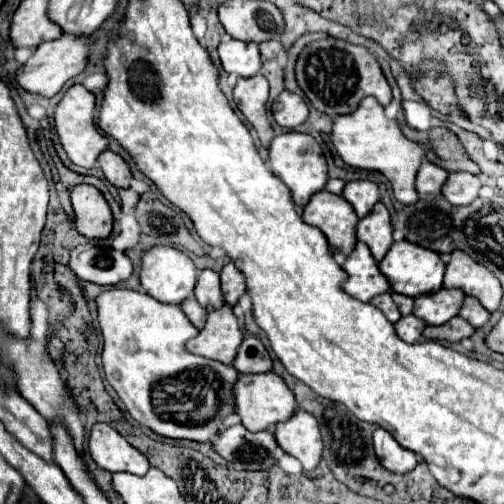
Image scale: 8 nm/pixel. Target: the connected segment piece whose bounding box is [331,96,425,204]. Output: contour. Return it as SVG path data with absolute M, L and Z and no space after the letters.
M373 96L363 98L355 112L337 116L333 120L331 142L347 166L381 172L391 182L393 194L401 204L417 202L415 172L419 170L419 164L425 160L425 150L417 142L411 142L409 138L403 136L397 122L385 116L383 106Z

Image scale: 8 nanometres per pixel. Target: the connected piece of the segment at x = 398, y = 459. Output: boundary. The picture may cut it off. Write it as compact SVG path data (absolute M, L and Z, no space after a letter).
M377 428L373 434L373 446L379 462L397 474L411 472L417 466L417 456L415 452L403 448L387 430Z

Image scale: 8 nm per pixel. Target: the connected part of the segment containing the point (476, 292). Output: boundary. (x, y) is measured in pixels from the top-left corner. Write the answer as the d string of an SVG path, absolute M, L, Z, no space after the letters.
M461 250L451 252L451 260L445 266L443 288L459 288L467 296L475 296L489 312L495 312L501 302L499 280L495 280L485 266Z

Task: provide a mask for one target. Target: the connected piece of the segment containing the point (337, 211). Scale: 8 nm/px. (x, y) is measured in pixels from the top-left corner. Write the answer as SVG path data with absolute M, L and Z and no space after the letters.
M327 190L315 192L315 196L311 196L303 208L303 222L319 228L325 234L329 246L345 256L357 244L355 226L359 218L355 216L351 204L347 204L347 200L337 194Z

